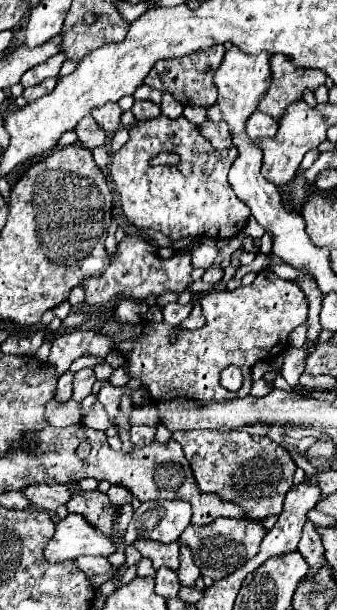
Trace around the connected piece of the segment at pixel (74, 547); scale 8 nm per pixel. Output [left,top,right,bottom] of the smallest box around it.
[44,515,116,563]

